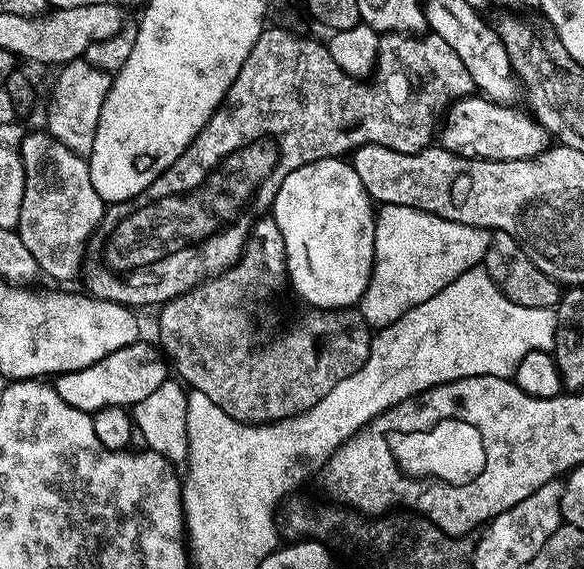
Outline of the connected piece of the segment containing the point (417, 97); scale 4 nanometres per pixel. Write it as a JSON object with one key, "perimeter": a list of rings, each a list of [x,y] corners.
{"perimeter":[[[262,28],[259,39],[255,39],[255,47],[251,47],[251,55],[243,59],[239,75],[235,75],[221,106],[213,112],[203,131],[199,131],[187,151],[183,151],[155,183],[146,187],[151,197],[181,189],[183,193],[193,195],[193,209],[203,203],[209,205],[209,195],[215,199],[211,201],[213,209],[209,209],[215,225],[211,231],[203,233],[203,237],[207,237],[207,267],[199,271],[201,283],[220,278],[234,268],[233,264],[236,266],[240,262],[257,221],[272,210],[275,195],[291,171],[328,157],[344,158],[364,145],[382,145],[400,153],[419,153],[434,144],[442,114],[454,101],[471,93],[470,86],[463,80],[461,60],[449,44],[432,31],[421,36],[384,34],[377,52],[373,86],[369,86],[342,71],[329,53],[328,44],[321,42],[320,45],[317,41],[296,37],[285,29],[269,28]]]}

